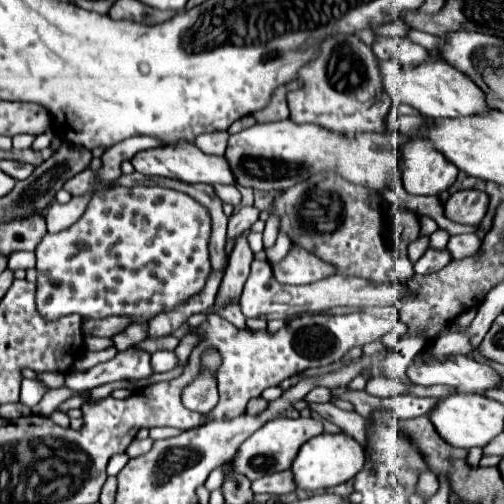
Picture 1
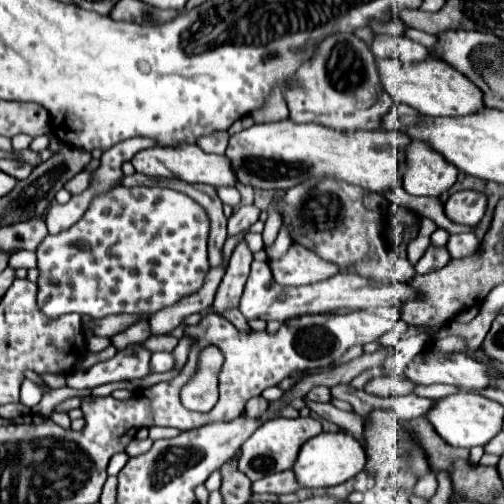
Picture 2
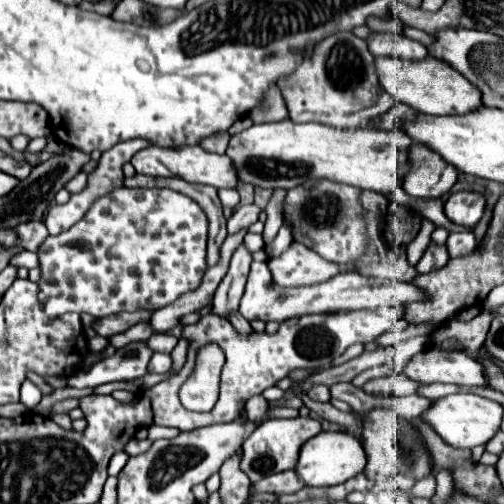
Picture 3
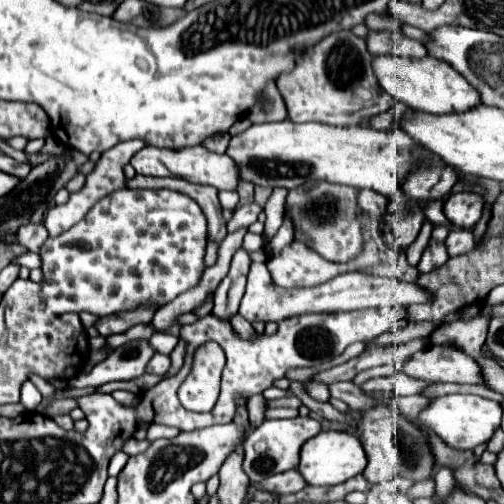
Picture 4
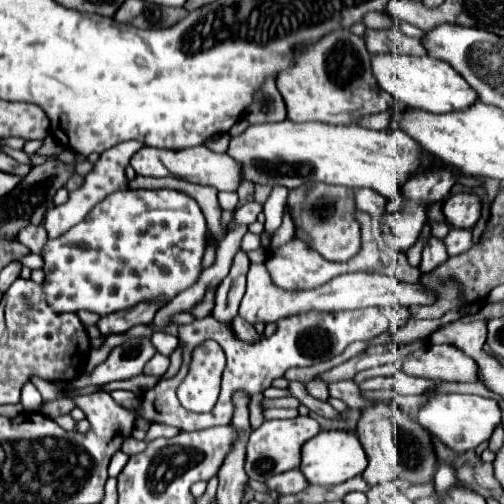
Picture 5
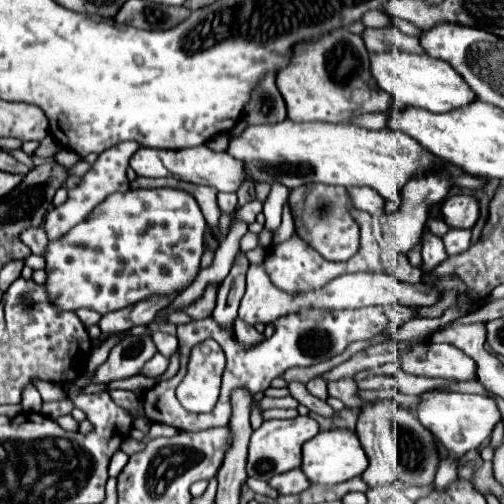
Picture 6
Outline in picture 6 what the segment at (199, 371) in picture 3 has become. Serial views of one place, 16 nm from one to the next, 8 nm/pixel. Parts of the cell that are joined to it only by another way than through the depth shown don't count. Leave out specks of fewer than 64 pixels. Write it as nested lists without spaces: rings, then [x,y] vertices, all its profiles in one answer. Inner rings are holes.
[[[214,340],[196,344],[190,352],[188,370],[176,388],[176,396],[188,412],[210,412],[220,394],[224,352]]]

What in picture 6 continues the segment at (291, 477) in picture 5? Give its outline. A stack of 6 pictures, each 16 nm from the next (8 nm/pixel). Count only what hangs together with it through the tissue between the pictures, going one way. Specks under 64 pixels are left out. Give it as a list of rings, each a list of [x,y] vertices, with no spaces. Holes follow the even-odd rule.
[[[294,468],[290,472],[278,474],[268,482],[272,488],[278,490],[278,494],[300,494],[306,488],[310,488],[310,480],[304,478],[304,472],[300,468]]]

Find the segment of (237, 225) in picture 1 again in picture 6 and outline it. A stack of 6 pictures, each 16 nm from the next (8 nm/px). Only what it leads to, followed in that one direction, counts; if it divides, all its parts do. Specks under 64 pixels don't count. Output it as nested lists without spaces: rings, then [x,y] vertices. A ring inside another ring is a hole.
[[[252,200],[252,202],[248,202],[248,204],[244,204],[242,208],[240,208],[240,212],[238,212],[238,216],[244,220],[244,222],[254,222],[256,220],[256,214],[260,214],[262,212],[262,202],[260,200]]]

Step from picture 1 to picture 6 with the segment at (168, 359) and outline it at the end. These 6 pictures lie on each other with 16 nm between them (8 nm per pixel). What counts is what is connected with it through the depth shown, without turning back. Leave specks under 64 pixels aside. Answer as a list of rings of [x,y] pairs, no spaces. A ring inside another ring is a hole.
[[[156,354],[148,364],[144,364],[144,370],[142,370],[142,376],[148,376],[148,378],[156,378],[160,374],[164,374],[164,370],[168,368],[168,358],[164,358],[162,354]]]

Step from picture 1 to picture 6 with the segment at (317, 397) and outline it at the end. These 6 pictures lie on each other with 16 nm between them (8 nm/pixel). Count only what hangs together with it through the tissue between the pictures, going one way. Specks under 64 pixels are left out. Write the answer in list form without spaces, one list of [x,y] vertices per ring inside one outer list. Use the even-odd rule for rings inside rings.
[[[322,376],[312,378],[312,380],[306,384],[306,388],[308,388],[310,394],[314,394],[314,396],[318,396],[318,398],[322,398],[322,400],[328,396],[328,392],[326,392],[326,380],[324,380]]]

